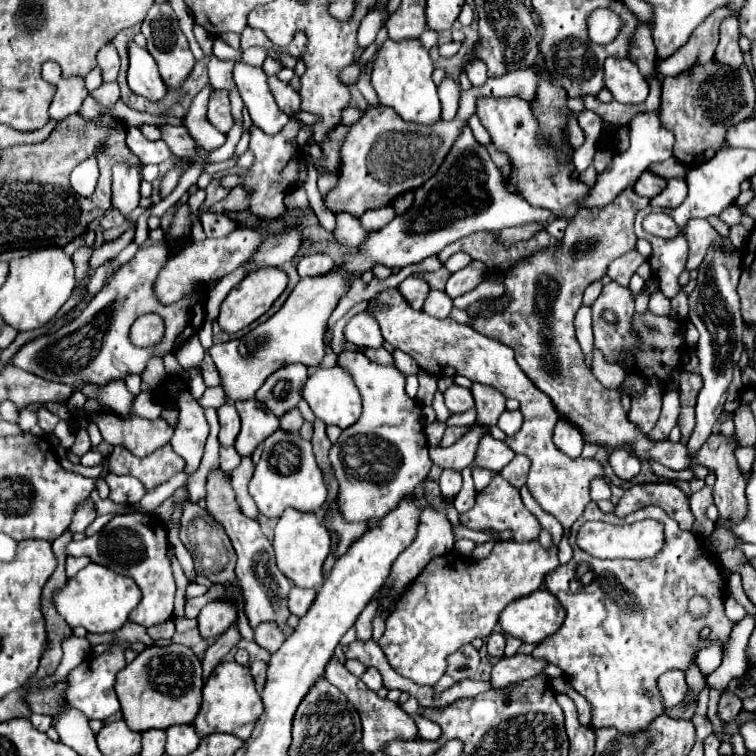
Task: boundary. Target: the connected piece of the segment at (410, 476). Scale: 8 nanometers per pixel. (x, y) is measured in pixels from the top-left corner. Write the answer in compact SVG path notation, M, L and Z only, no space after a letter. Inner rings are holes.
M345 351L337 355L337 365L345 367L345 371L353 377L353 383L361 393L363 413L357 423L341 433L341 437L329 451L329 459L339 481L341 513L349 521L369 521L373 517L383 517L393 507L397 507L401 497L411 493L425 479L433 463L429 459L427 439L421 423L421 405L417 405L417 401L405 393L405 375L393 365L385 367L369 361L361 351Z

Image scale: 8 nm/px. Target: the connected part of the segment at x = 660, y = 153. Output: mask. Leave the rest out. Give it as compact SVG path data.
M657 113L637 115L629 127L631 127L631 147L625 153L615 155L609 171L599 173L595 187L589 193L589 199L585 199L585 203L581 203L583 207L603 207L603 205L611 203L617 197L617 193L621 193L625 187L629 187L649 167L649 163L661 163L661 161L673 157L673 133L665 131L661 127Z

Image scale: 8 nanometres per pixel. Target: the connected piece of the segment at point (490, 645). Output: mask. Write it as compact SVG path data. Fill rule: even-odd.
M491 633L491 635L487 637L485 647L487 647L489 657L501 659L501 657L503 657L503 649L505 649L505 635L503 635L503 633Z

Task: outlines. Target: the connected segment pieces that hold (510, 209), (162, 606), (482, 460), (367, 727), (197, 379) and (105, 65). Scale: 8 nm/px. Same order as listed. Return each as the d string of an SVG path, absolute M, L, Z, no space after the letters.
M465 123L437 173L415 189L413 205L403 215L397 215L377 231L367 231L367 237L357 251L343 255L343 261L329 273L301 277L283 307L265 323L257 325L241 339L213 345L209 349L209 355L221 373L225 393L229 399L251 399L263 381L283 365L303 363L307 367L317 367L325 357L329 315L351 285L375 265L401 269L419 263L429 255L437 255L449 243L455 243L471 233L499 231L529 221L547 221L549 217L549 211L531 207L521 195L507 187L487 149L475 141L471 127Z
M127 513L123 517L113 517L97 535L85 537L83 541L71 541L67 545L67 555L85 555L93 563L109 565L115 573L131 577L137 583L143 599L131 611L129 621L151 627L171 617L177 585L167 557L167 531L155 515Z
M485 433L479 441L479 447L477 447L475 465L501 471L513 457L515 457L515 453L509 451L509 447L503 441L497 441L489 433Z
M335 657L327 663L325 667L325 677L329 679L329 683L333 683L335 687L341 689L341 693L353 703L353 707L359 711L361 715L361 723L363 723L363 739L361 739L361 747L367 751L367 753L375 753L379 751L385 743L393 741L393 739L411 739L411 737L417 737L417 725L415 721L403 711L397 707L397 703L389 701L389 699L381 699L375 691L371 691L369 687L365 687L365 683L357 677L353 677L345 665L341 665Z
M193 367L187 371L190 376L189 388L195 400L199 400L206 390L206 385L198 367Z
M107 43L97 53L97 65L103 69L103 81L115 81L119 73L119 55L113 43Z

